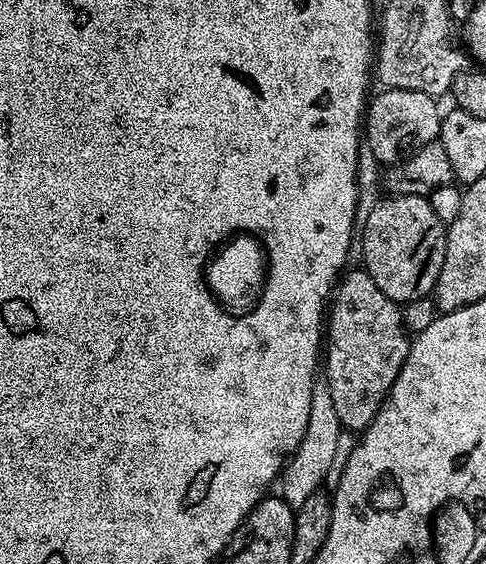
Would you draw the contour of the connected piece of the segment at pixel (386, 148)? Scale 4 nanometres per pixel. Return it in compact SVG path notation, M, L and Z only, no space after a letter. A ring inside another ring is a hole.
M416 90L378 91L380 94L370 99L365 111L365 146L371 149L371 154L383 165L383 168L398 166L418 153L421 146L436 141L439 137L441 109L434 97Z

